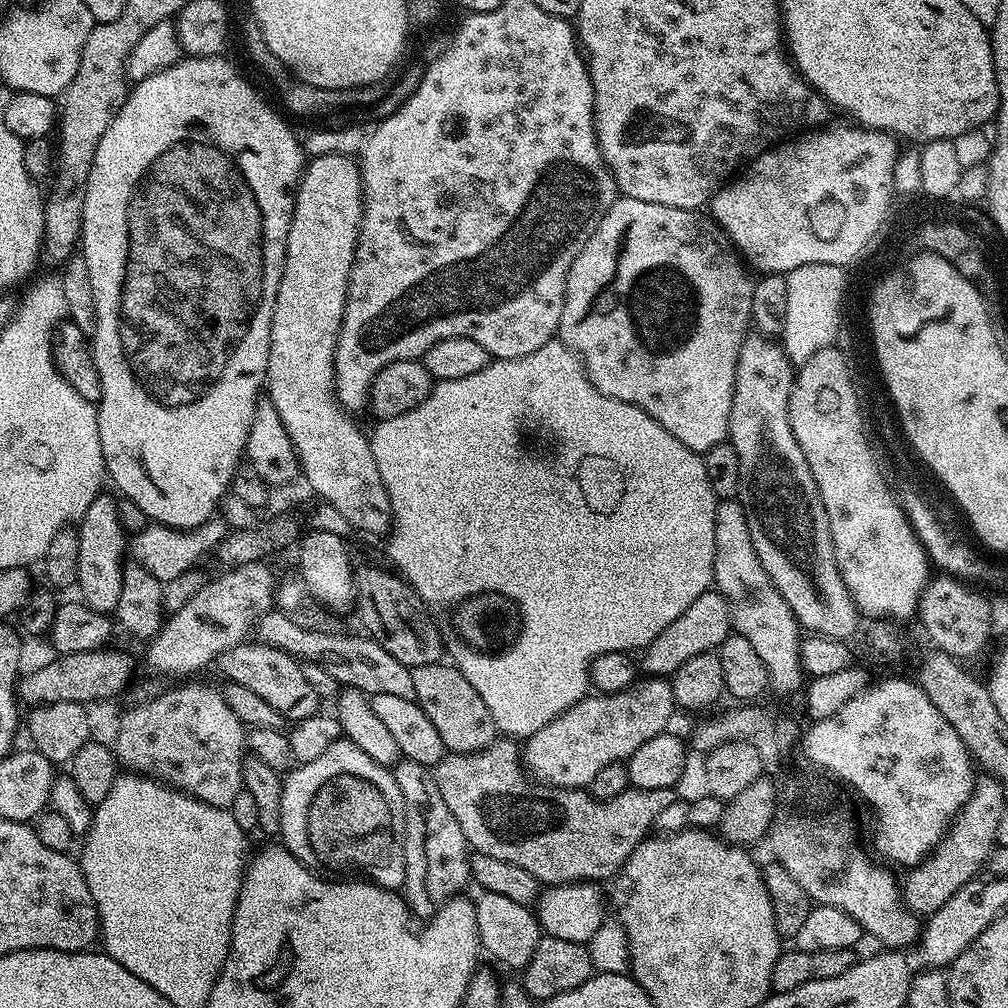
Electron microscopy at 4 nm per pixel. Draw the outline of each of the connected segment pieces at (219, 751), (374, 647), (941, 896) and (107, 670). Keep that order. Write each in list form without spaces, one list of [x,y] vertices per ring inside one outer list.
[[[184,682],[173,692],[164,692],[153,700],[136,704],[120,720],[114,751],[121,769],[144,778],[159,780],[176,789],[177,793],[192,796],[216,809],[231,809],[234,798],[244,787],[242,770],[246,759],[246,727],[227,704],[223,691],[208,684]]]
[[[283,610],[267,612],[255,626],[255,639],[295,656],[301,662],[322,666],[322,670],[334,674],[341,686],[357,688],[369,698],[378,694],[394,694],[398,698],[416,699],[408,667],[398,662],[394,654],[382,650],[382,646],[378,646],[378,642],[371,636],[343,636],[340,632],[323,632],[320,628],[307,628],[296,619],[295,615]]]
[[[984,774],[981,777],[981,780],[979,777],[973,783],[970,798],[962,806],[962,810],[949,823],[944,839],[936,843],[921,864],[907,869],[905,876],[908,877],[903,877],[904,904],[917,917],[927,918],[942,910],[942,906],[946,906],[946,902],[954,898],[957,890],[962,890],[966,882],[977,879],[985,871],[989,856],[997,847],[998,821],[1006,806],[1006,791],[991,776]]]
[[[112,647],[95,648],[93,652],[82,654],[57,655],[56,660],[49,664],[44,664],[33,672],[25,671],[19,677],[19,699],[25,705],[28,703],[28,706],[54,702],[78,702],[88,706],[91,705],[91,700],[108,700],[111,696],[118,695],[131,682],[136,664],[126,653]]]

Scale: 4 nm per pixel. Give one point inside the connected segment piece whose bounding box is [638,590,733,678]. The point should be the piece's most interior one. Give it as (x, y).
(701, 628)

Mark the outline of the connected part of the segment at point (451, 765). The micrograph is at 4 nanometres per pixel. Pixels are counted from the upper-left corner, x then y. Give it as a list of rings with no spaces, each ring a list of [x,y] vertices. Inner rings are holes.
[[[498,738],[480,752],[458,752],[445,755],[434,769],[436,785],[446,798],[462,834],[466,834],[469,849],[490,858],[502,858],[530,870],[541,885],[569,884],[572,881],[611,881],[634,850],[653,831],[658,814],[670,802],[678,799],[670,788],[642,790],[629,786],[618,798],[595,800],[591,792],[579,788],[555,788],[541,784],[526,771],[522,752],[512,738]]]

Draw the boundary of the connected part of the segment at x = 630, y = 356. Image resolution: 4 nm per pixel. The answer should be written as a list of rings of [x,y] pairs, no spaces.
[[[629,196],[617,198],[602,218],[598,230],[590,234],[590,242],[582,246],[582,254],[574,258],[574,266],[570,268],[566,280],[566,298],[562,306],[558,333],[558,339],[563,342],[564,347],[569,352],[576,353],[584,361],[588,380],[602,395],[621,400],[630,406],[638,406],[638,410],[650,414],[654,422],[658,422],[667,432],[674,434],[678,442],[682,442],[690,451],[697,454],[706,453],[714,446],[728,440],[738,356],[752,324],[751,300],[754,283],[753,277],[748,277],[749,269],[745,261],[738,255],[728,235],[720,229],[715,220],[707,215],[704,215],[705,217],[700,215],[704,214],[691,208],[658,206],[654,202],[638,202],[638,198]]]

